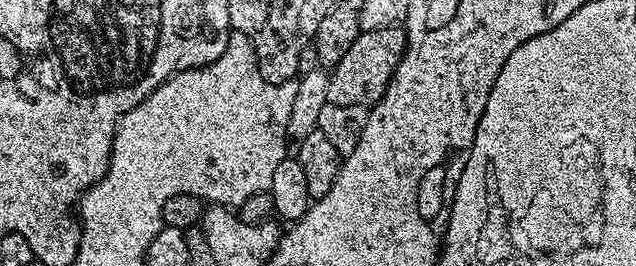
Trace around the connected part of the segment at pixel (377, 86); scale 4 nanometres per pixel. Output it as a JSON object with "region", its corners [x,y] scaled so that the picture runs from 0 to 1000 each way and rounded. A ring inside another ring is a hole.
{"region":[[[635,102],[568,117],[536,229],[519,267],[513,320],[516,383],[525,395],[566,395],[580,410],[586,402],[607,350],[619,289],[619,259],[626,259],[640,177],[642,120]]]}

